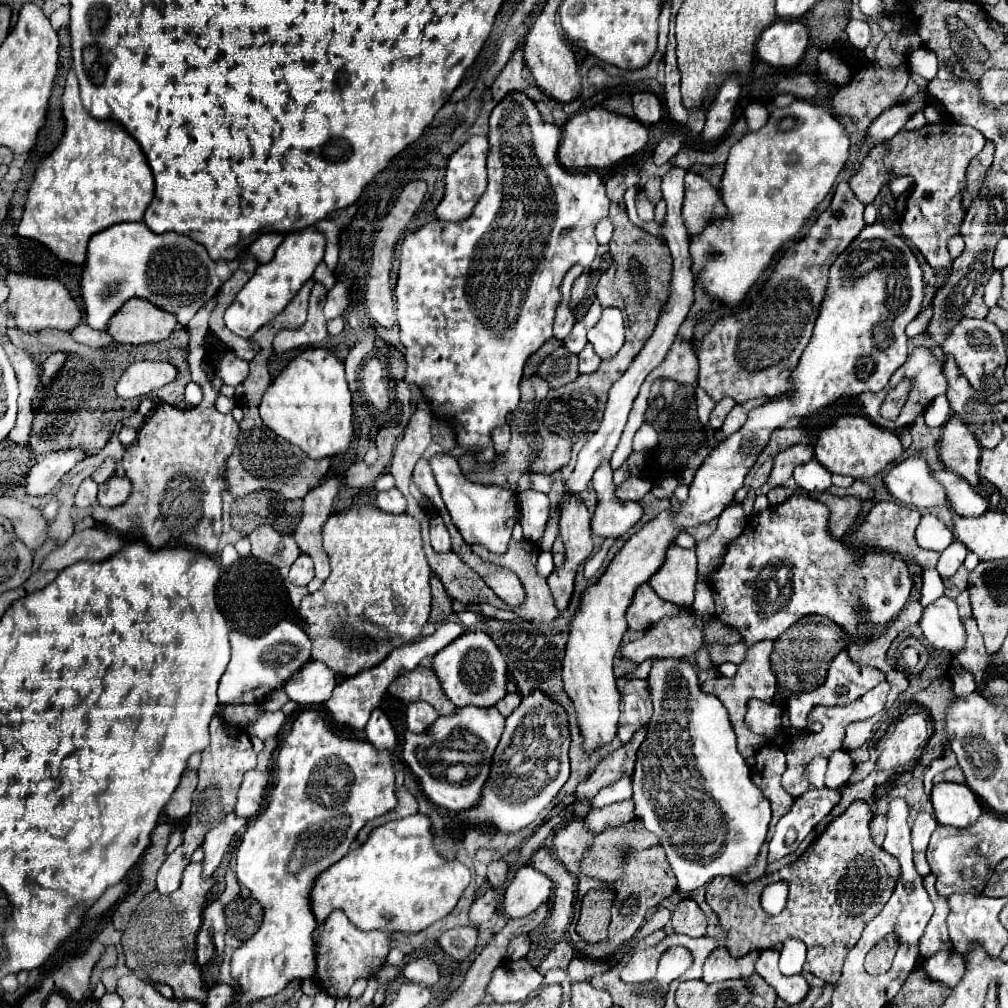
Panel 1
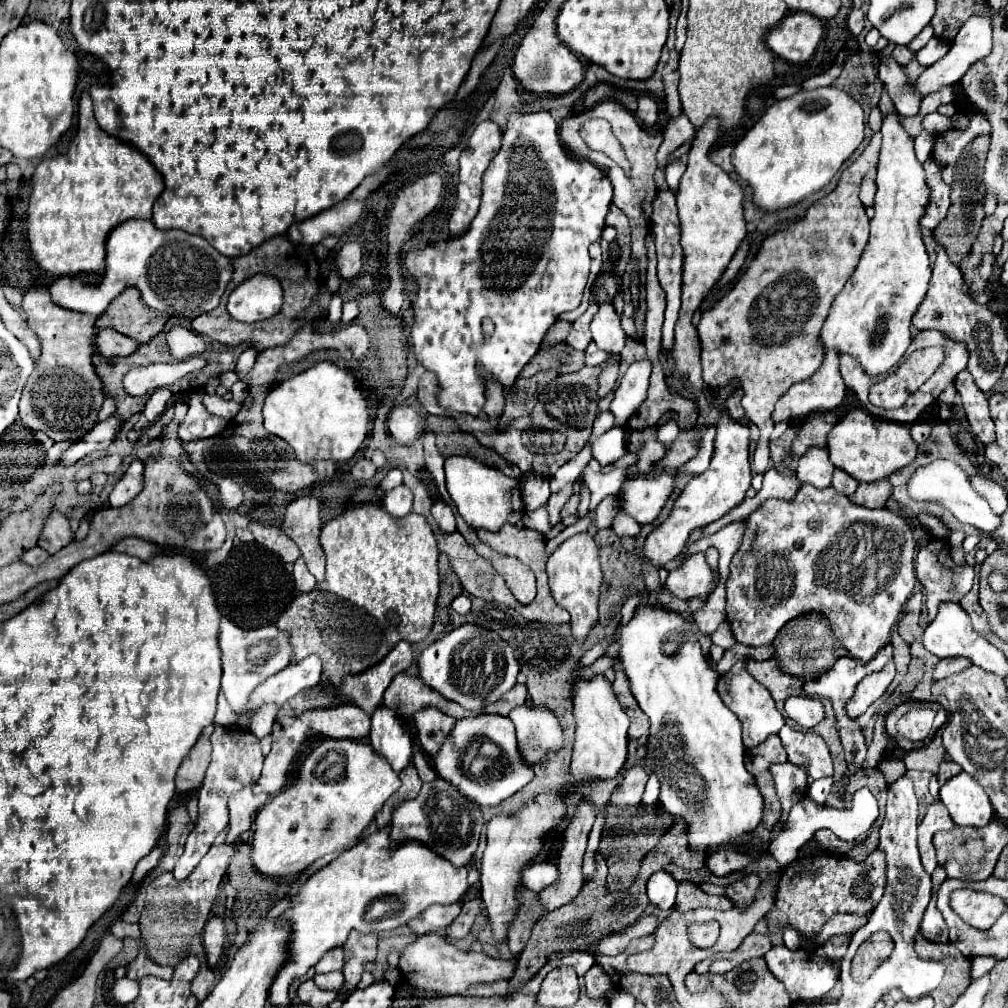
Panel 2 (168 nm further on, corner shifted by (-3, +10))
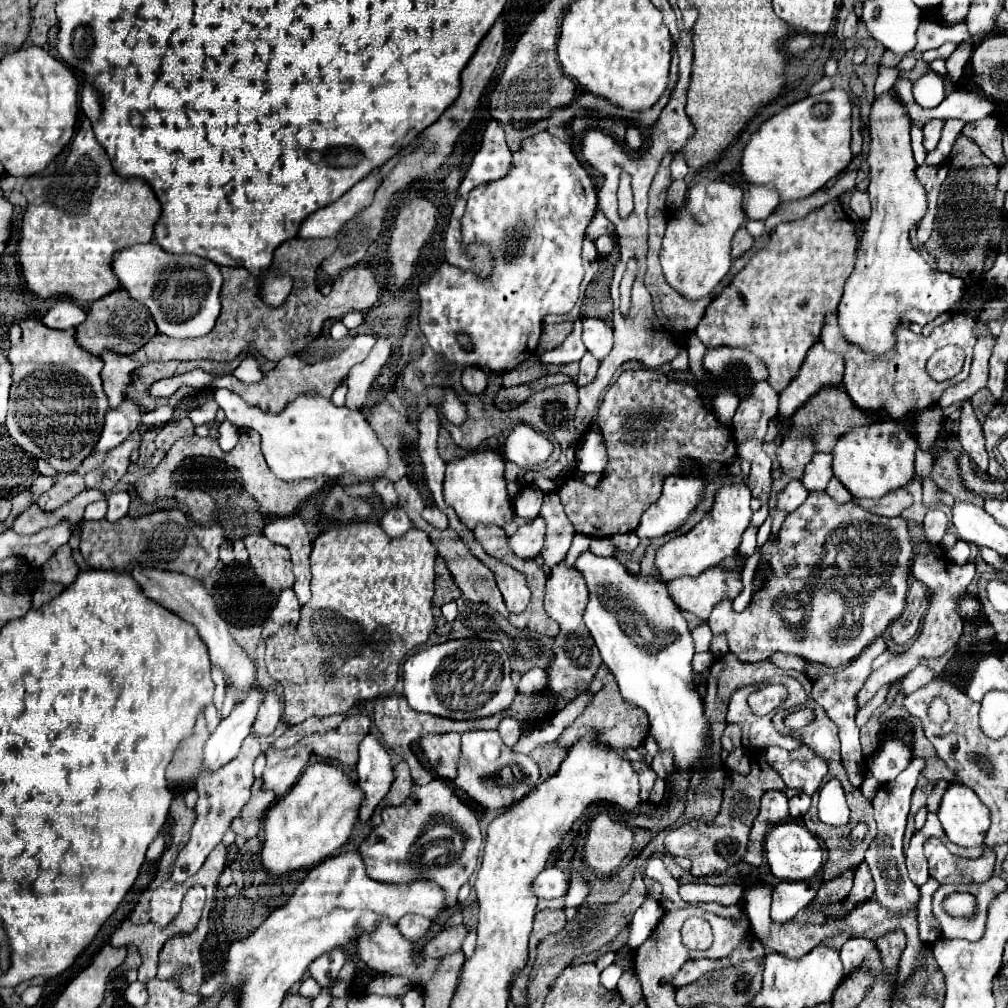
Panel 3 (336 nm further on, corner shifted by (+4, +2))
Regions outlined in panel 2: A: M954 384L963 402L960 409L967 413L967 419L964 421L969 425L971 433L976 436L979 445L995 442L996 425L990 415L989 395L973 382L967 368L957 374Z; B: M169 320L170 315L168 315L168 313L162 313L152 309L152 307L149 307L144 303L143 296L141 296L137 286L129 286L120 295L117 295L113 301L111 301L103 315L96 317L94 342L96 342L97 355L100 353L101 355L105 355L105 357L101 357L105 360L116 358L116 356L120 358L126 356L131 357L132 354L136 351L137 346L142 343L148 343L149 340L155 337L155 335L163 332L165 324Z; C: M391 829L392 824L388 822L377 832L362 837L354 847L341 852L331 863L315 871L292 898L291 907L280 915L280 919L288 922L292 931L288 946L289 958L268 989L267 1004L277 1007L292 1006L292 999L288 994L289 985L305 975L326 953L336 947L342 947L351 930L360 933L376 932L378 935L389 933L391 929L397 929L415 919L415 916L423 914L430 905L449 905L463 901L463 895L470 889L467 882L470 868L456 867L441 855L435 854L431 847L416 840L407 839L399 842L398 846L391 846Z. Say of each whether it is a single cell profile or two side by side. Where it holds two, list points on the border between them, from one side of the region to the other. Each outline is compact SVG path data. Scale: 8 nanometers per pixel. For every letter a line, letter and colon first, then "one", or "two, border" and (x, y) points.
A: one
B: two, border (95, 327), (114, 328), (133, 338), (139, 344)
C: one

